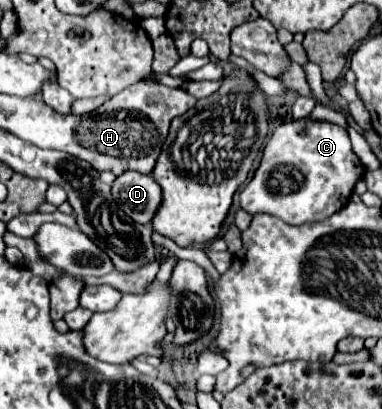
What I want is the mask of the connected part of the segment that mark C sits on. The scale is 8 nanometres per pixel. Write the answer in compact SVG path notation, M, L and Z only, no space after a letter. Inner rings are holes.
M311 118L289 120L271 134L259 168L241 190L239 202L249 214L265 212L287 224L317 222L329 218L349 202L363 174L365 166L353 152L351 138L343 126ZM295 172L301 172L303 180Z

